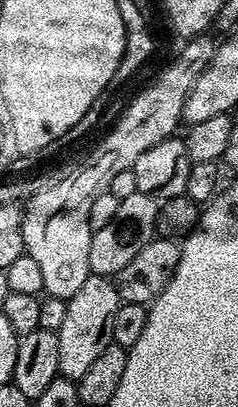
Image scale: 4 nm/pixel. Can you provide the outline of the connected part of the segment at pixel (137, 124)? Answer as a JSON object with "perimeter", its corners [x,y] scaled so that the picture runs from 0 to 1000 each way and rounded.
{"perimeter":[[[849,84],[807,91],[794,108],[525,268],[508,275],[508,287],[475,305],[475,317],[429,339],[408,354],[408,366],[328,408],[311,423],[277,428],[261,442],[193,450],[181,467],[151,472],[130,489],[101,494],[97,528],[88,533],[88,572],[105,597],[105,627],[147,634],[147,644],[181,661],[181,703],[202,725],[282,740],[366,693],[382,673],[374,666],[374,627],[382,624],[382,585],[395,565],[374,538],[382,536],[382,496],[399,484],[454,464],[466,437],[500,428],[500,418],[555,413],[567,388],[601,378],[601,369],[622,369],[630,359],[651,359],[651,349],[685,349],[706,334],[731,332],[748,322],[744,305],[765,302],[761,283],[769,260],[786,251],[786,231],[803,211],[853,182],[853,172],[887,152],[903,98],[891,86]]]}

